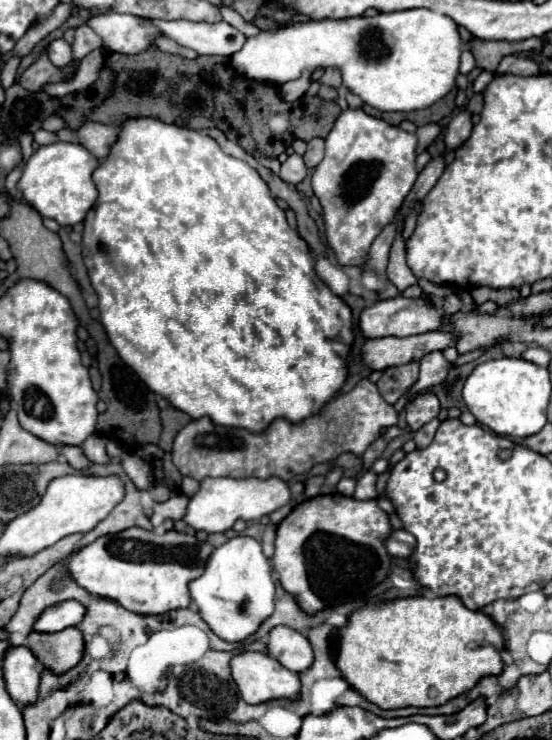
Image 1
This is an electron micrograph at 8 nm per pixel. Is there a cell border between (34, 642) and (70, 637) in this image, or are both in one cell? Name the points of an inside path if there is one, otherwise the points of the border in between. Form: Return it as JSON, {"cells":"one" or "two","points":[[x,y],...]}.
{"cells":"one","points":[[51,643]]}

